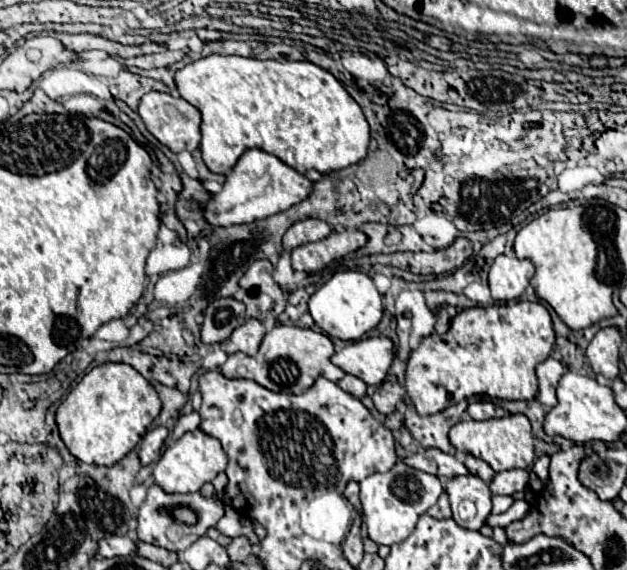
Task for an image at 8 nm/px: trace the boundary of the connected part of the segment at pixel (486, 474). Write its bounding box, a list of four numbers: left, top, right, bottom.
[463,455,495,483]

